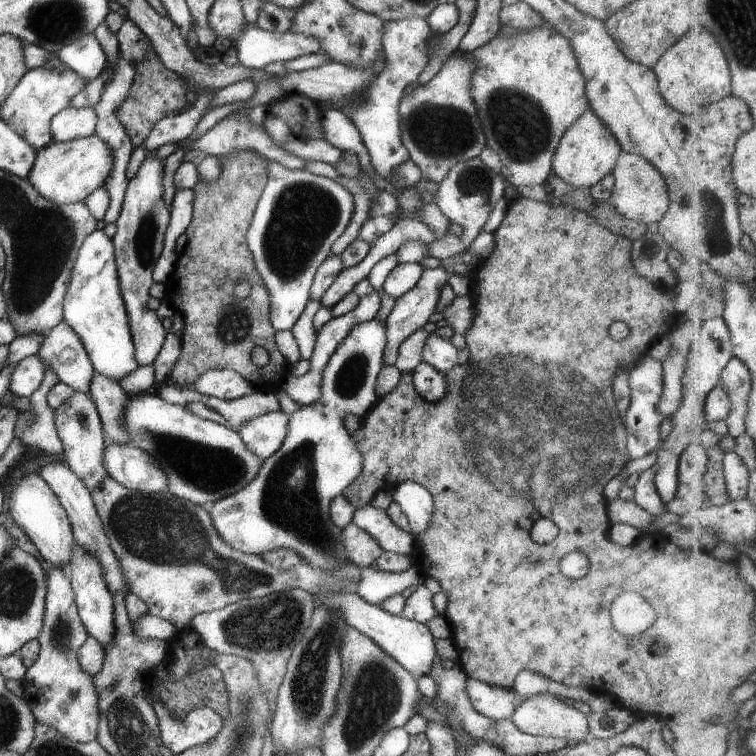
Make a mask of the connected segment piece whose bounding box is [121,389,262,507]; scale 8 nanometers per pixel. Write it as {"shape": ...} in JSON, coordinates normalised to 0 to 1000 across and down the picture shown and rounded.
{"shape":[[[204,515],[168,524],[168,532],[165,532],[163,548],[160,548],[160,561],[171,577],[169,587],[194,598],[205,608],[206,616],[218,624],[221,651],[229,659],[250,661],[251,665],[263,669],[275,671],[276,667],[291,659],[311,653],[327,638],[332,638],[337,632],[337,627],[345,616],[347,607],[324,593],[324,587],[319,585],[312,570],[300,566],[299,562],[284,561],[278,556],[263,553],[263,549],[250,545],[246,536],[237,537],[237,534],[218,532],[212,524],[208,524]]]}

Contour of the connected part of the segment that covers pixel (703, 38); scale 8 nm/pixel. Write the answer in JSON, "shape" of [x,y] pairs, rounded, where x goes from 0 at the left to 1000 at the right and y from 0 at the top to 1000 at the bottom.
{"shape":[[[919,34],[917,40],[909,40],[874,70],[862,93],[869,104],[872,124],[892,147],[903,151],[918,146],[927,148],[939,138],[962,131],[968,124],[970,101],[963,75],[952,56],[931,36],[925,40]]]}

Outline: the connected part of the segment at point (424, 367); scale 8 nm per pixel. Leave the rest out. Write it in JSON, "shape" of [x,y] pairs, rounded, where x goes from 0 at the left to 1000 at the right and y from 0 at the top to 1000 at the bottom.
{"shape":[[[554,478],[544,495],[546,513],[549,519],[565,532],[578,532],[589,521],[587,495],[578,492],[569,481]]]}

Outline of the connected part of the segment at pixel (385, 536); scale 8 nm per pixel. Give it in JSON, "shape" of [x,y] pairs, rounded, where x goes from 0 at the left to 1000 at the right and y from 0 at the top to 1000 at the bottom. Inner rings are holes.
{"shape":[[[483,667],[480,672],[468,675],[466,689],[472,698],[483,701],[491,712],[496,712],[496,717],[507,729],[540,735],[549,729],[545,706],[520,693],[517,685],[504,672]]]}

